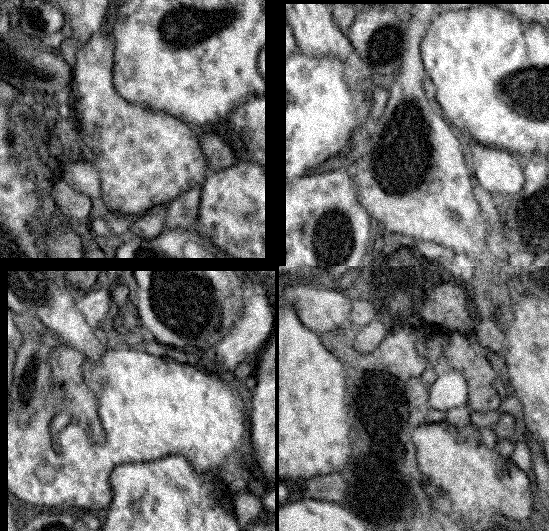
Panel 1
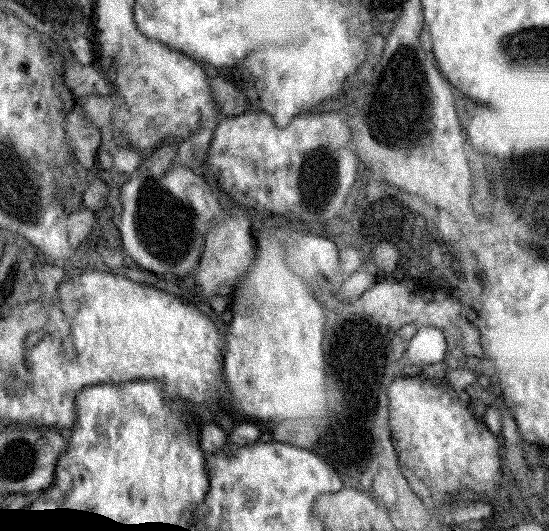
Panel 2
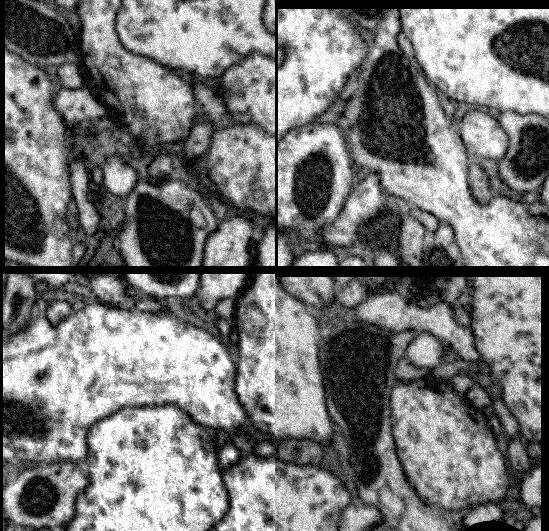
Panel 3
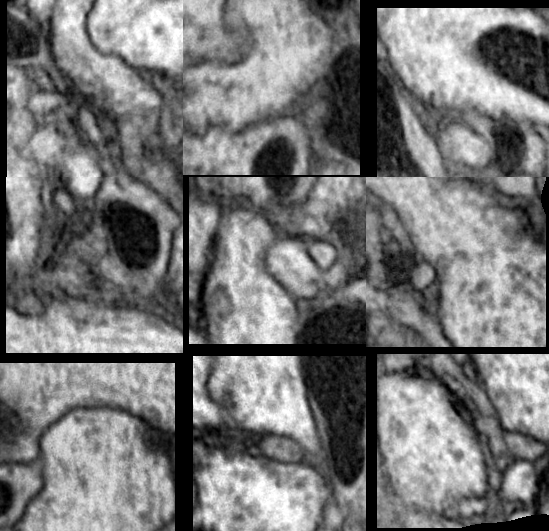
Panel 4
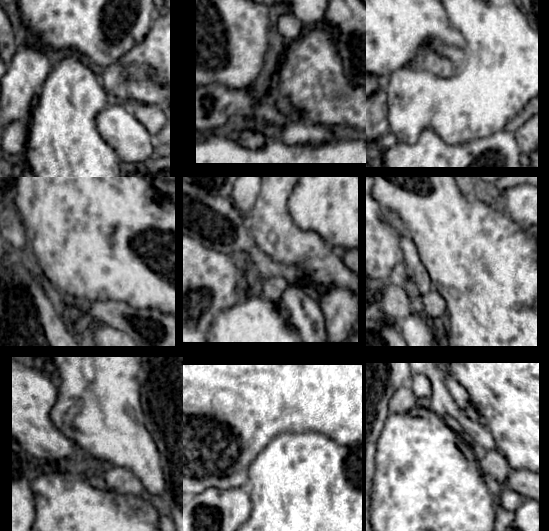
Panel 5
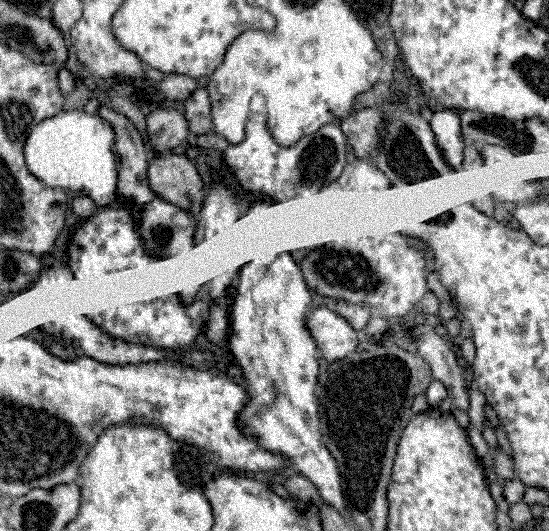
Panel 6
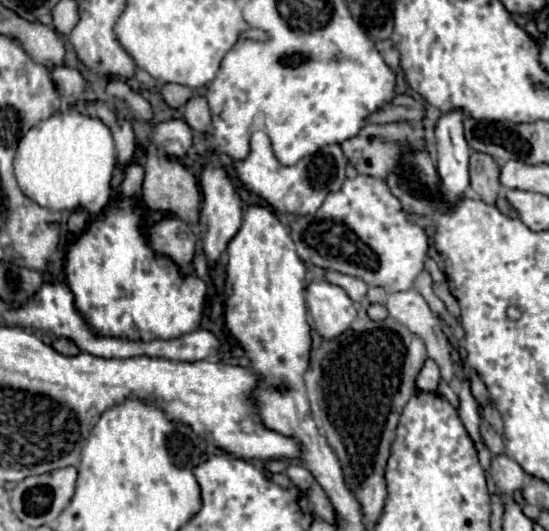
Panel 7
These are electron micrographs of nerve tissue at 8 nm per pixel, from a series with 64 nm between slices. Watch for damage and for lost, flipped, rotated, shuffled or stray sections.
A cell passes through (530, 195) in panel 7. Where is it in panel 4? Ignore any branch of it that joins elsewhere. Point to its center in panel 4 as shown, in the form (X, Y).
(516, 179)

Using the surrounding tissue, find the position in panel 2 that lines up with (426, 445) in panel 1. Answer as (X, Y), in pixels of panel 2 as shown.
(399, 399)

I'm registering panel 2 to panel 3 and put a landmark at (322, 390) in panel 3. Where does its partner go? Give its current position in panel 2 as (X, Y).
(323, 375)

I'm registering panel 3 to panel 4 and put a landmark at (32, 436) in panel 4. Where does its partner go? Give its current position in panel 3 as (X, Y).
(80, 434)

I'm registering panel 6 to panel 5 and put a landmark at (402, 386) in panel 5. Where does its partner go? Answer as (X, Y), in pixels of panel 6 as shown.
(420, 391)

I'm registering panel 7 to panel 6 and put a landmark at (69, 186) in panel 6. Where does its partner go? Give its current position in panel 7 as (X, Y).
(63, 201)

